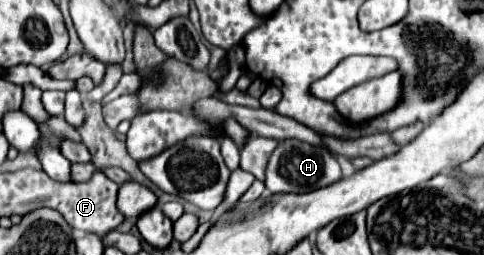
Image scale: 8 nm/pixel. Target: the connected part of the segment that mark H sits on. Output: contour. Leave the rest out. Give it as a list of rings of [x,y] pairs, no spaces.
[[[285,139],[279,141],[275,151],[269,157],[269,163],[265,167],[265,187],[271,193],[303,193],[303,191],[315,191],[319,187],[327,187],[341,179],[341,167],[321,145],[309,145],[299,139]]]

